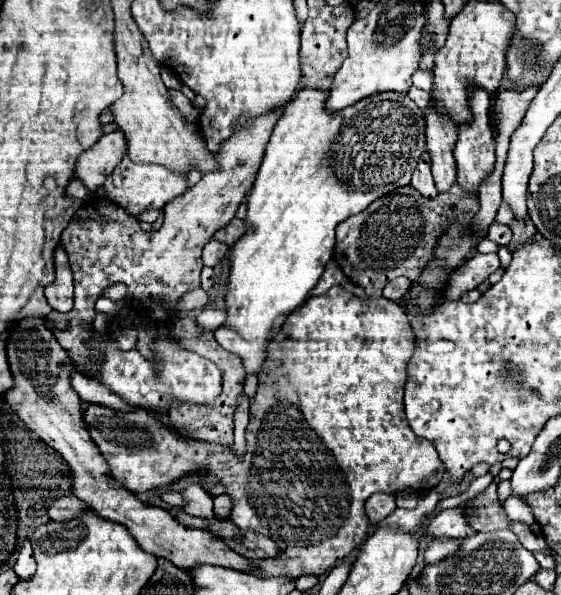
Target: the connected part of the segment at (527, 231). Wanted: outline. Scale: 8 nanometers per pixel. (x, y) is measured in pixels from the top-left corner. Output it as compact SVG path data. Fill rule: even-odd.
M527 216L525 220L513 220L511 224L511 230L513 230L513 240L511 240L511 244L507 246L511 252L521 244L521 242L527 242L527 240L533 240L533 234L537 232L537 228L533 226L533 222L531 222L531 218Z

